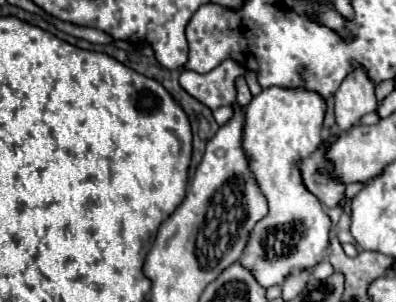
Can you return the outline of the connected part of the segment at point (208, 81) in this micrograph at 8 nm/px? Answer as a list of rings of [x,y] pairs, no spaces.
[[[224,59],[218,67],[204,75],[184,69],[180,75],[180,85],[200,103],[208,105],[210,109],[218,109],[236,101],[234,79],[238,75],[244,75],[244,67],[232,59]]]

